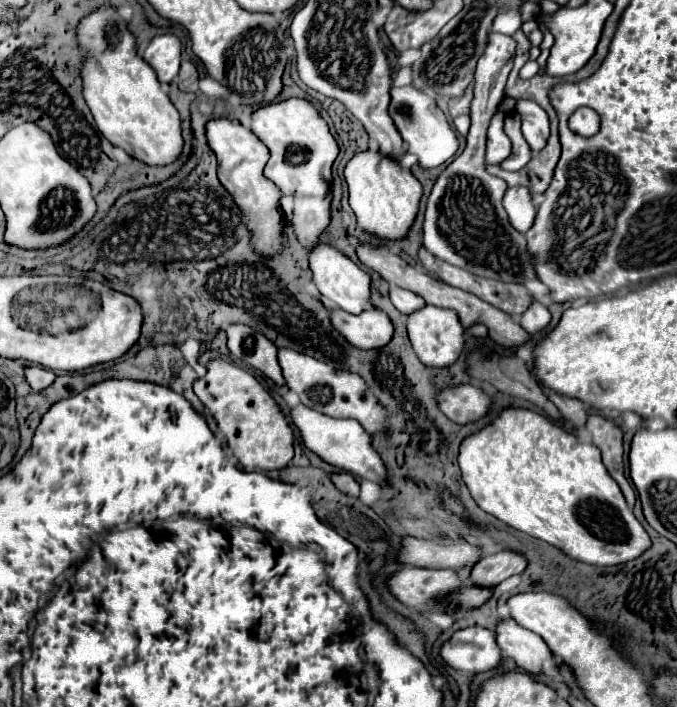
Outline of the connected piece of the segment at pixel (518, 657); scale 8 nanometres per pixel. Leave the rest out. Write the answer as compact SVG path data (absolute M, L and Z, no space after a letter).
M512 618L500 620L496 624L494 634L500 650L514 658L516 664L528 674L540 674L542 660L552 658L552 652L546 648L546 642L538 634L518 626L518 622Z

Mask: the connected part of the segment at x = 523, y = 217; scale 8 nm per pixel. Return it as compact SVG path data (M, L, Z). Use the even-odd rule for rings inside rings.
M526 186L508 188L508 192L504 196L504 208L508 212L510 224L518 232L528 232L532 228L538 210L532 204L532 194L530 194L530 190Z

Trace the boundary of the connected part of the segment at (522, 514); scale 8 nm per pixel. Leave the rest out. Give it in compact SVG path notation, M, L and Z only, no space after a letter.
M526 408L502 410L496 420L462 442L458 466L464 484L482 510L516 530L558 546L574 560L594 566L614 566L638 558L650 546L646 530L628 508L616 480L606 472L598 448L590 442L580 442L576 434L566 432L566 428L556 426L542 414Z

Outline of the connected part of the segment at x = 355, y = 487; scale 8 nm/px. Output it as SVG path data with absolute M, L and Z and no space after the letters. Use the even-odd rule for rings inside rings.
M342 472L342 474L332 474L332 482L334 482L336 488L342 490L344 494L358 498L358 494L360 494L360 484L358 484L358 480L356 480L354 476L350 476L350 474L346 474L346 472Z

